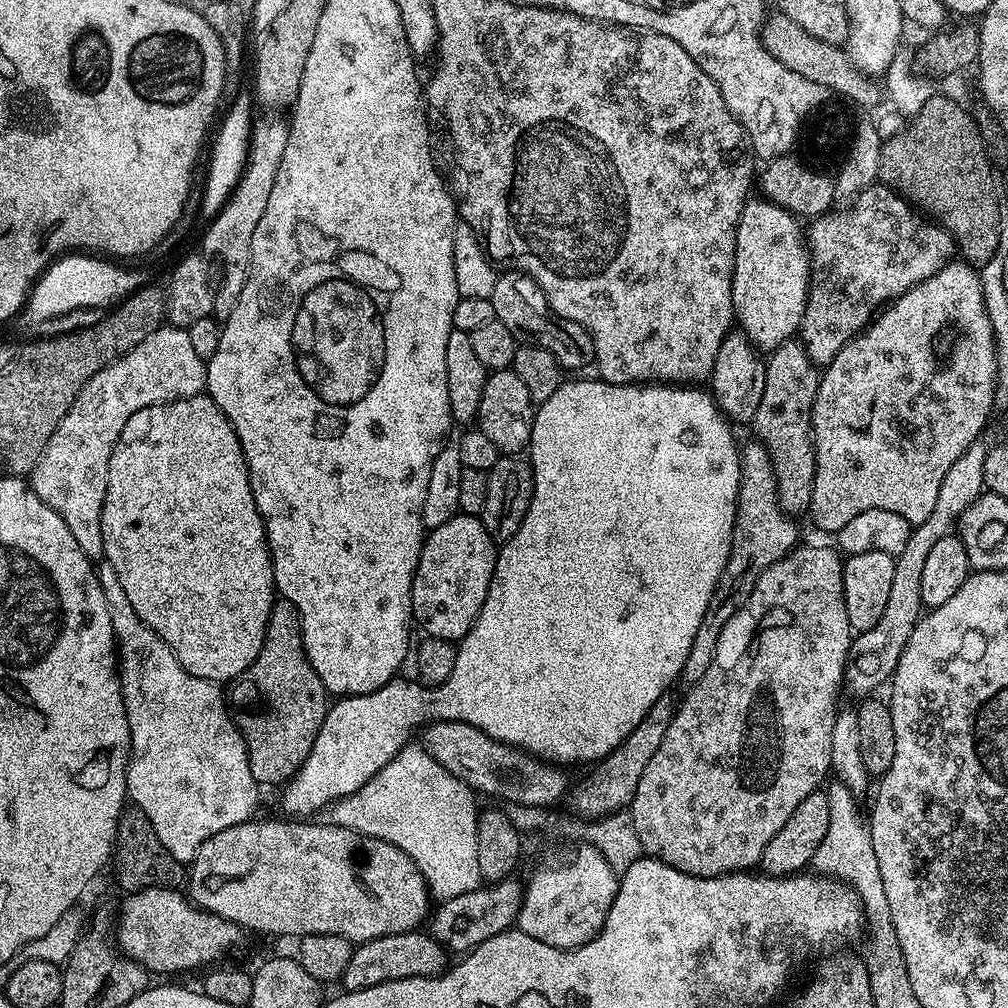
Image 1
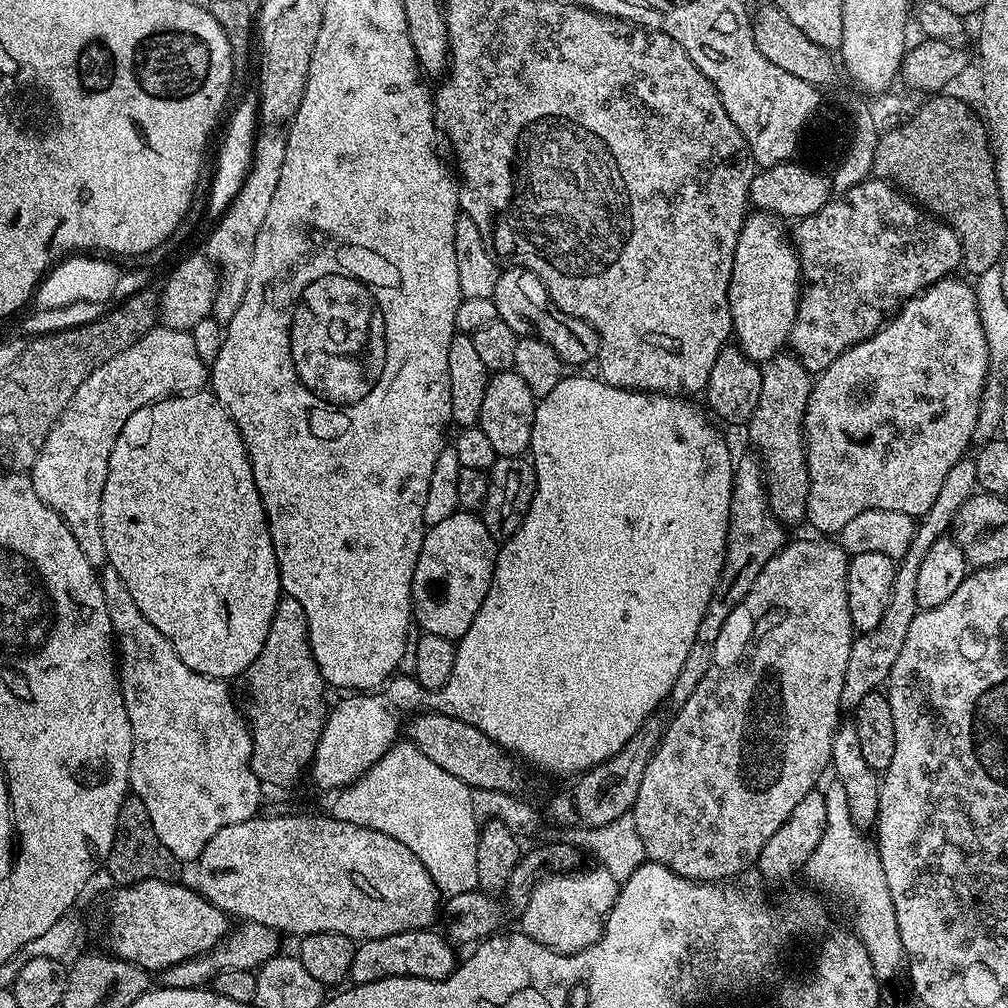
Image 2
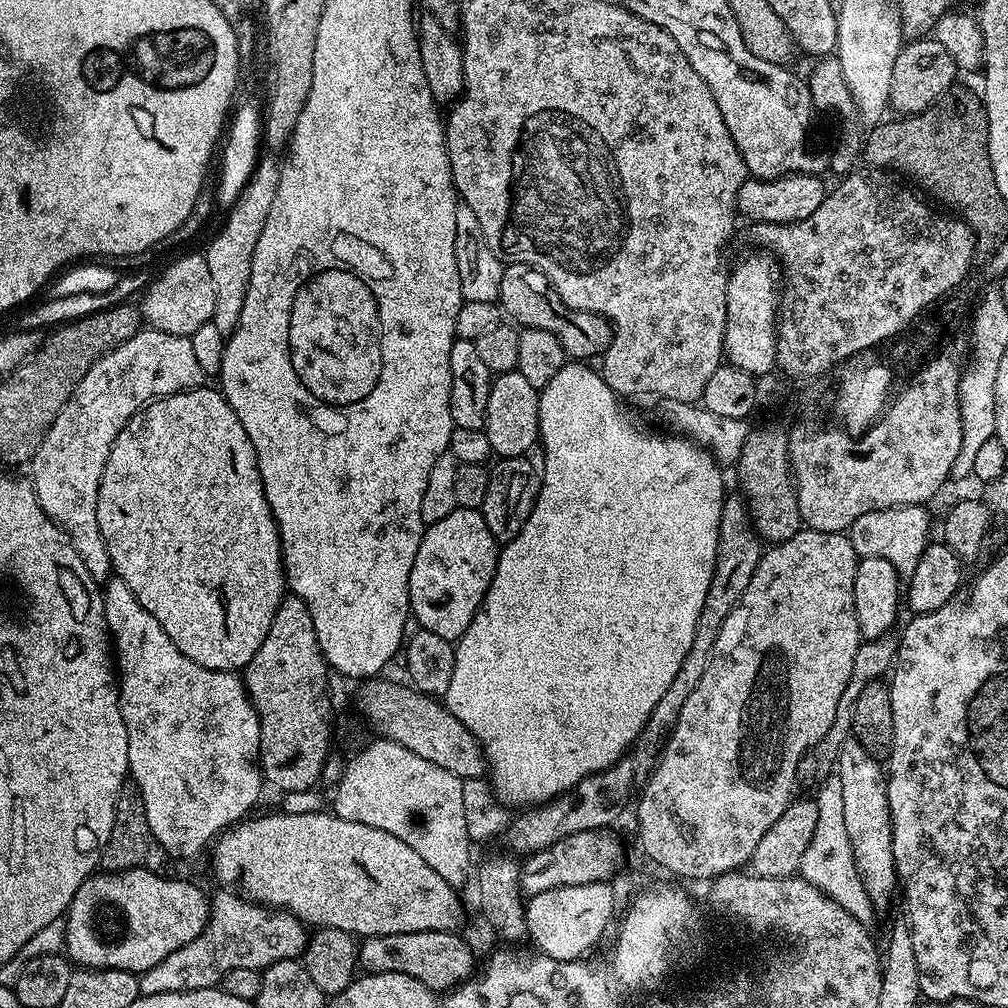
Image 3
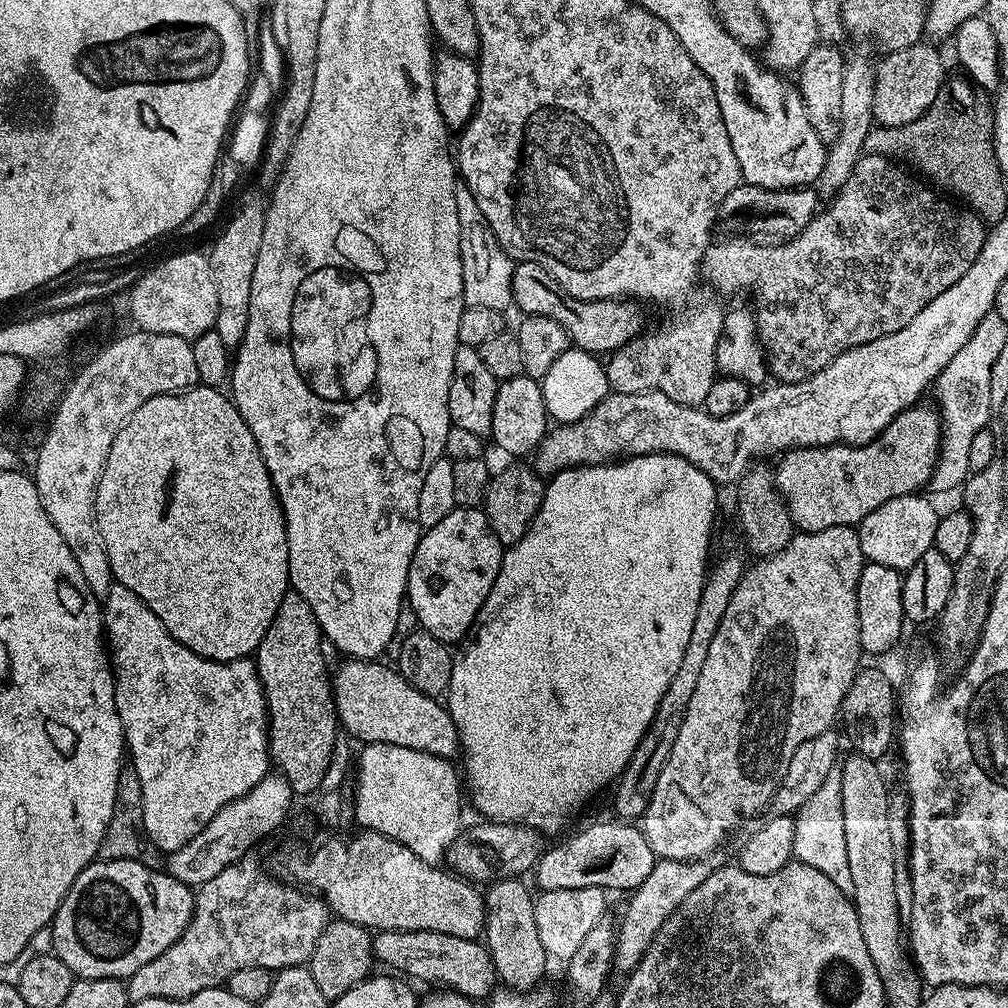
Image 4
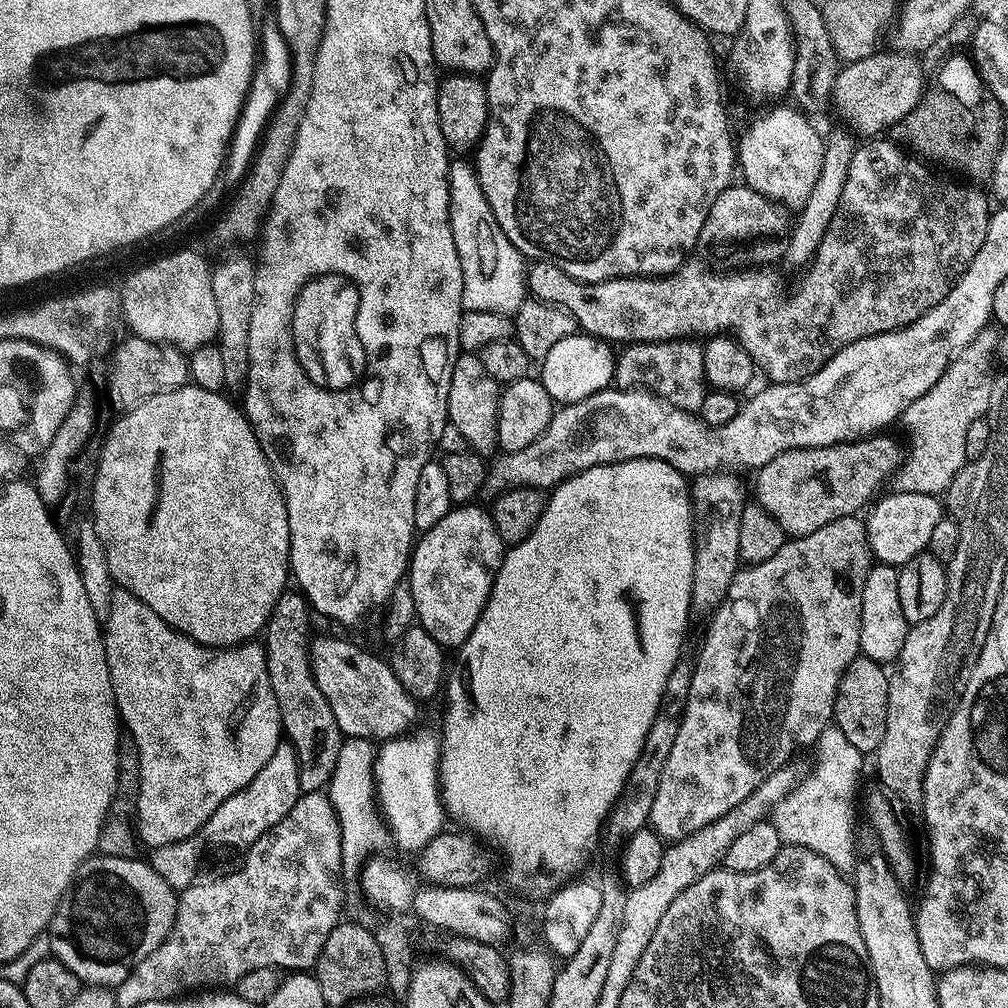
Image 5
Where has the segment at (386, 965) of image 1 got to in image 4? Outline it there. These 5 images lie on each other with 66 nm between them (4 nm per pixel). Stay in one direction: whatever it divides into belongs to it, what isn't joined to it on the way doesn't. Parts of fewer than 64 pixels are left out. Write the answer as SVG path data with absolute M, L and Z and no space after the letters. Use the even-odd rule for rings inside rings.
M376 932L372 936L372 955L377 961L389 964L391 971L403 974L413 981L425 980L428 986L461 992L473 1001L491 997L498 984L496 967L487 947L476 940L454 938L450 934L417 932ZM400 972L405 972L400 973ZM408 975L408 976L407 976ZM416 979L416 980L415 980ZM484 996L484 997L483 997Z

